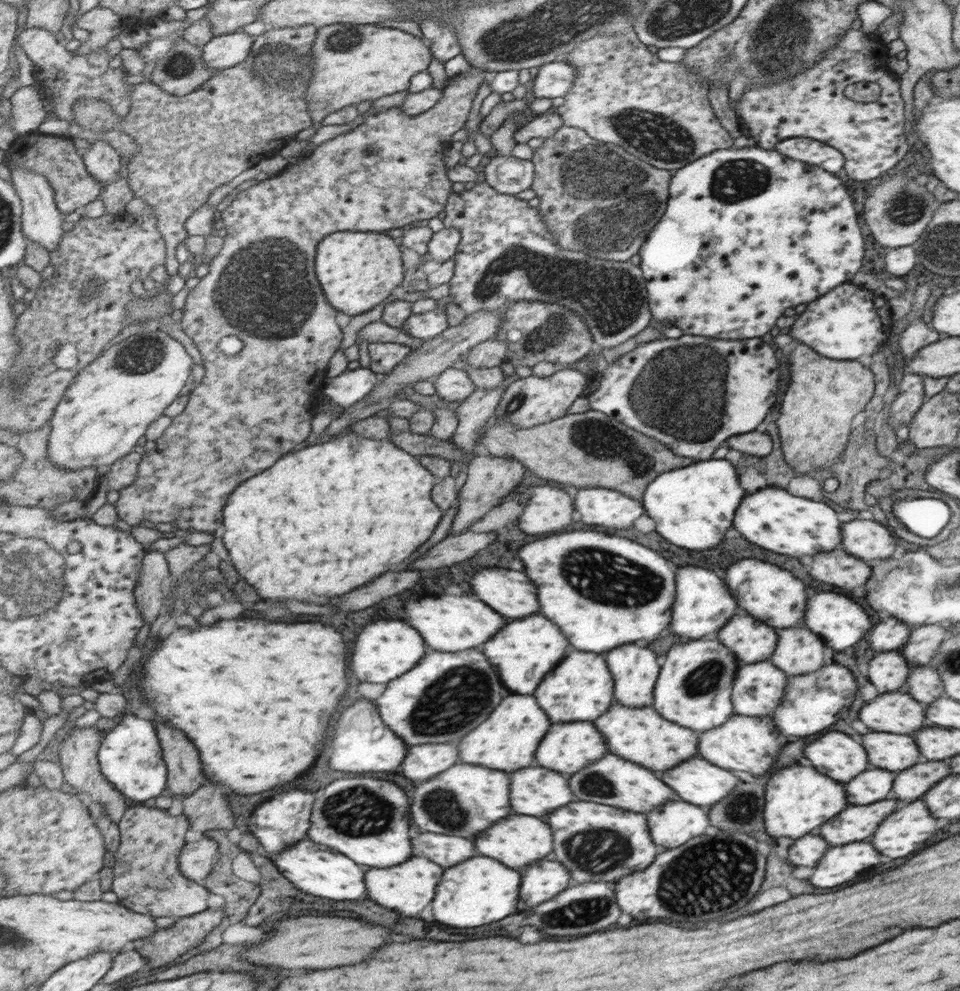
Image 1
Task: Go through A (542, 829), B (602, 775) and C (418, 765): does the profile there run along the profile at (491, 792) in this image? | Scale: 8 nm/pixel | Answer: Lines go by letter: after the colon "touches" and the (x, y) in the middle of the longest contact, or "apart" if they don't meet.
A: touches (493, 825)
B: apart
C: touches (439, 773)

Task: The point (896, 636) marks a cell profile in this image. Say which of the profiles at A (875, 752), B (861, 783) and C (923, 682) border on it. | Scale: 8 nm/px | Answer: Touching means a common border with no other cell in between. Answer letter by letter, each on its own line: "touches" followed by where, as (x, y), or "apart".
A: apart
B: apart
C: apart

